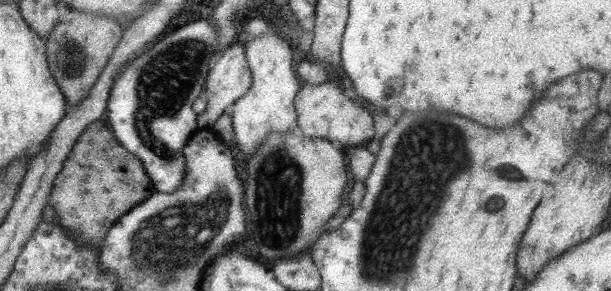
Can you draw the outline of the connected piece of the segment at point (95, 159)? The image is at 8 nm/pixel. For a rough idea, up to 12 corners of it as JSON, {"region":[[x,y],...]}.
{"region":[[104,125],[74,141],[48,199],[58,226],[100,247],[150,195]]}

